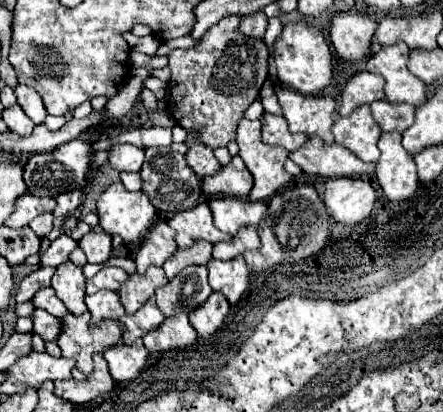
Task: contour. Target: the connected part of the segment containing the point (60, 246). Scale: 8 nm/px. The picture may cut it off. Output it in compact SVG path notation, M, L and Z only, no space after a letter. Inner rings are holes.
M59 236L55 242L51 242L49 250L41 256L41 266L57 266L69 260L69 254L79 246L71 236Z

